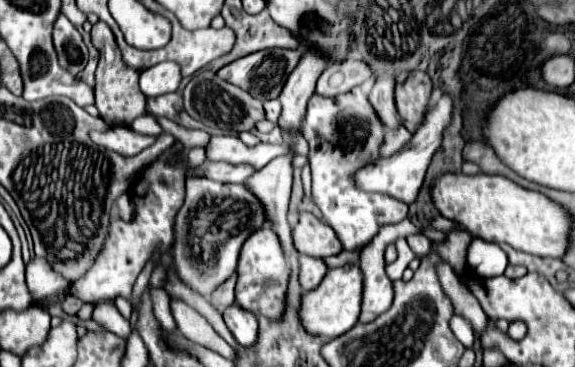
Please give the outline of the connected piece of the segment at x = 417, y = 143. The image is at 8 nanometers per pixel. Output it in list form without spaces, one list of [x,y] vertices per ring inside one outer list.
[[[442,94],[438,104],[434,106],[434,110],[428,112],[422,126],[416,130],[412,140],[398,154],[394,154],[390,158],[380,158],[376,164],[366,166],[356,174],[358,188],[362,188],[366,192],[386,192],[394,198],[400,198],[406,204],[414,202],[414,198],[418,198],[418,190],[422,188],[426,170],[428,170],[434,154],[438,152],[440,144],[442,144],[444,130],[452,124],[452,116],[454,116],[454,102],[452,102],[450,94]]]

